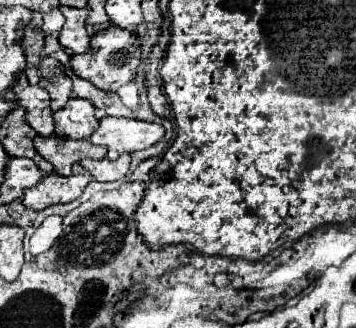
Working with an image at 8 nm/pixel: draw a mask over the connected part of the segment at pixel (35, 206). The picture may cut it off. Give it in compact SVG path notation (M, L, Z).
M80 164L72 166L70 176L58 176L58 174L48 174L40 184L24 192L22 204L30 210L44 210L52 204L66 204L76 200L86 184L92 180L90 172L86 172Z

